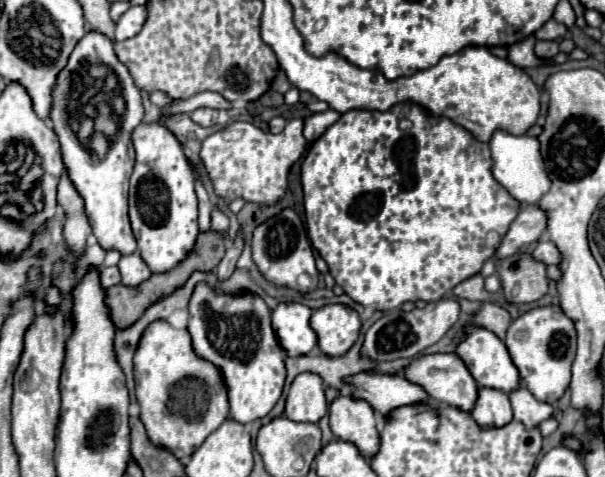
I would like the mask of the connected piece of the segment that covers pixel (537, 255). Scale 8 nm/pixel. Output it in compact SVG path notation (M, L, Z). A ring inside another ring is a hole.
M540 240L536 244L536 248L532 250L532 258L542 262L542 264L556 264L556 260L560 260L556 246L550 240Z

